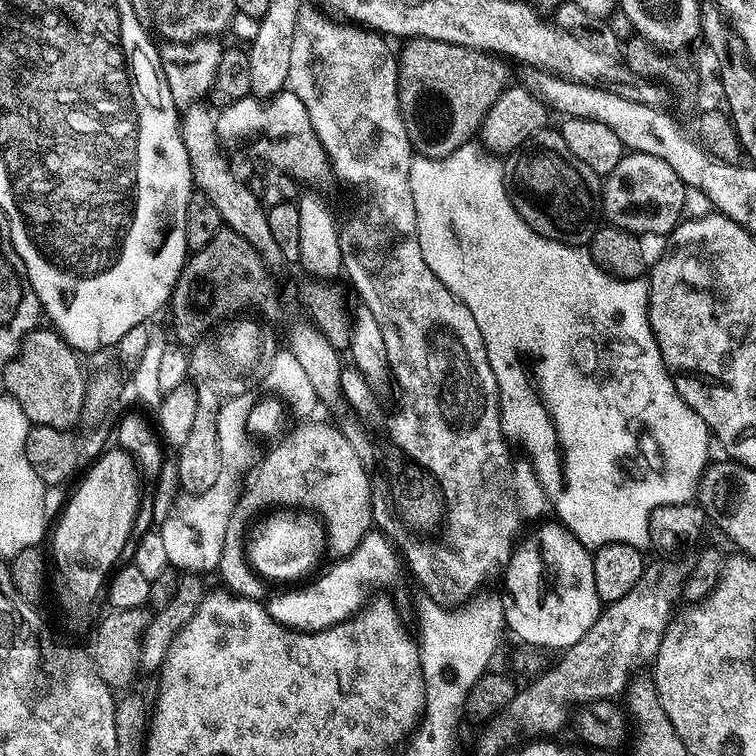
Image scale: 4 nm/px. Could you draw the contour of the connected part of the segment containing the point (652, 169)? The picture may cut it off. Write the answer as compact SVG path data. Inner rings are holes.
M628 152L620 159L618 166L614 166L612 173L603 177L602 183L604 216L609 225L637 234L653 232L664 238L685 219L684 203L690 195L689 189L682 178L674 174L674 166L662 162L662 158L641 152Z

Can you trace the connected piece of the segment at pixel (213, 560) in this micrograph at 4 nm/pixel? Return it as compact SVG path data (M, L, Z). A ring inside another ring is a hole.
M223 470L214 486L198 496L181 493L169 508L158 531L162 536L168 563L171 567L192 574L212 573L219 567L226 526L236 504L238 488L230 470Z

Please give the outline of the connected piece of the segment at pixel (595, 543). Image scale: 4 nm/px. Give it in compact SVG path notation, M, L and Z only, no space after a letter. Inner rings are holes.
M479 143L463 144L461 148L454 150L454 154L441 160L417 155L410 166L410 190L414 194L416 233L418 246L422 246L422 258L426 258L426 266L430 266L438 279L468 307L470 314L474 314L474 322L478 322L478 330L482 330L486 358L490 358L490 370L494 370L498 386L504 434L512 438L515 437L516 428L524 428L520 438L528 447L527 455L540 485L548 495L551 511L560 515L559 523L579 544L595 550L603 544L621 544L624 540L624 520L644 520L644 512L652 512L652 504L658 504L662 508L664 500L680 500L680 496L689 496L691 501L695 501L697 496L692 488L701 491L702 484L696 481L696 476L704 480L710 467L708 447L713 447L714 440L706 422L702 422L702 418L698 418L698 414L690 410L690 406L686 406L662 362L648 321L647 279L619 280L617 276L612 276L598 267L587 247L570 248L567 244L559 244L538 235L510 202L508 187L504 184L503 163ZM632 496L648 496L648 500L640 500L640 504L648 504L648 508L636 508L636 512L632 512Z

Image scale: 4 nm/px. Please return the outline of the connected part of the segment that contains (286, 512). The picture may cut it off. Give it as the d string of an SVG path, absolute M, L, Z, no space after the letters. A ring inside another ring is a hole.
M278 508L255 521L246 536L249 565L263 579L288 582L306 575L327 553L327 527L303 509Z

